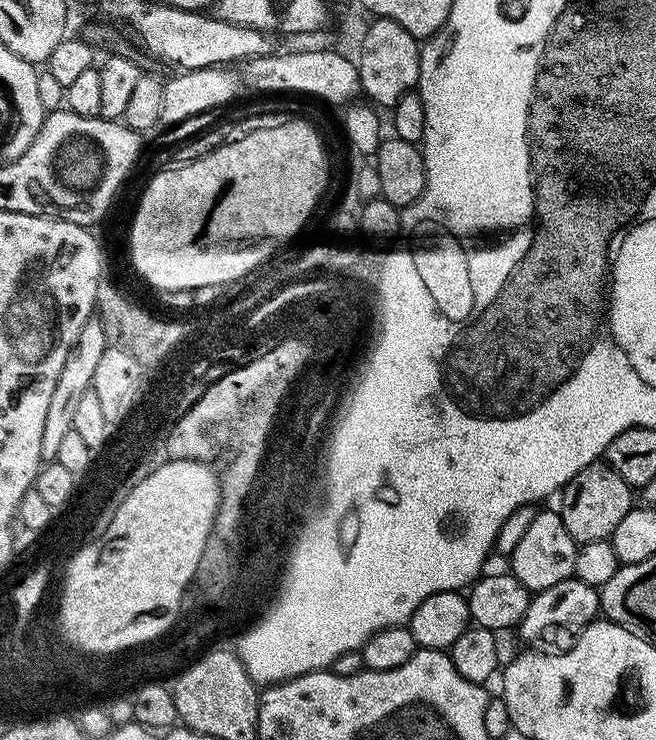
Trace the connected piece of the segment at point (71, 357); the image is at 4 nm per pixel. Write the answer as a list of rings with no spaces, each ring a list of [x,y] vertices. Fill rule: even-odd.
[[[93,318],[85,322],[72,352],[66,354],[66,362],[62,362],[62,370],[58,373],[58,382],[54,386],[54,395],[51,396],[50,407],[46,410],[46,423],[42,426],[42,457],[45,461],[55,461],[58,446],[66,439],[66,434],[73,432],[74,409],[77,408],[82,394],[86,394],[86,390],[92,387],[94,370],[108,347],[110,334],[104,329],[103,320]]]

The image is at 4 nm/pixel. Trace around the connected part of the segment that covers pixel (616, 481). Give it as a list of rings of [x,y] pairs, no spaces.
[[[597,462],[586,466],[575,478],[565,484],[559,493],[560,505],[558,511],[562,518],[562,526],[570,530],[570,538],[576,540],[577,545],[595,540],[607,540],[613,530],[626,518],[628,511],[634,506],[634,490],[606,462]]]

